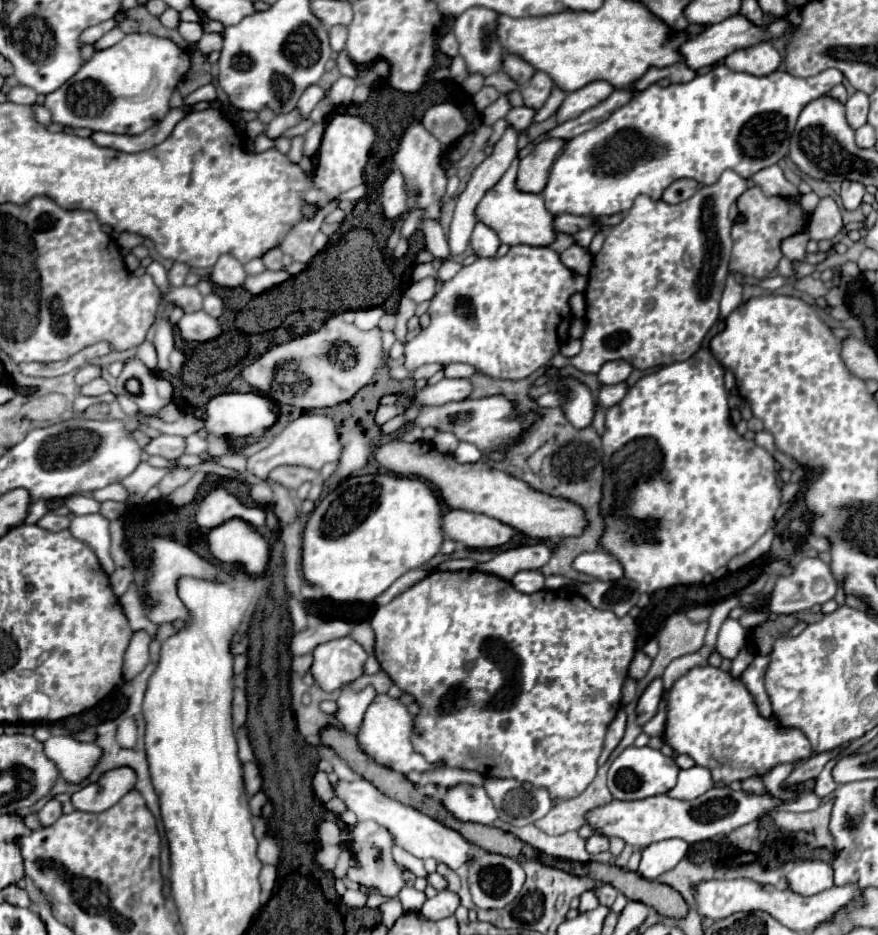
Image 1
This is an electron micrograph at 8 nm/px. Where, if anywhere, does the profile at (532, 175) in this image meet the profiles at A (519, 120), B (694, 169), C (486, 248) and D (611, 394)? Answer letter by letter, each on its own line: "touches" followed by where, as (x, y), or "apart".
A: apart
B: touches (549, 172)
C: apart
D: apart

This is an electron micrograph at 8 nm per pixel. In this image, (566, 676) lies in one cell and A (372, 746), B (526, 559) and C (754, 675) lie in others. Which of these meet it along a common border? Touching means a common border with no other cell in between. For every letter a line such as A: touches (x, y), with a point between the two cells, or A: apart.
A: touches (419, 751)
B: touches (492, 573)
C: apart

